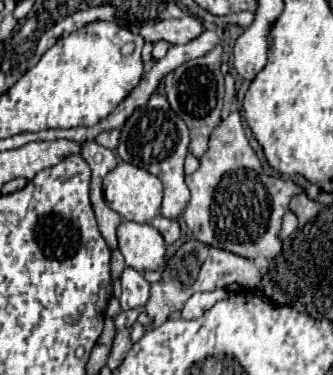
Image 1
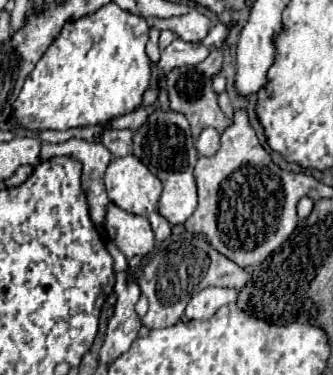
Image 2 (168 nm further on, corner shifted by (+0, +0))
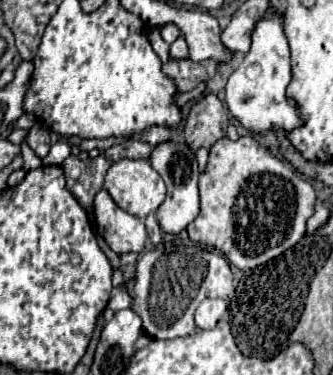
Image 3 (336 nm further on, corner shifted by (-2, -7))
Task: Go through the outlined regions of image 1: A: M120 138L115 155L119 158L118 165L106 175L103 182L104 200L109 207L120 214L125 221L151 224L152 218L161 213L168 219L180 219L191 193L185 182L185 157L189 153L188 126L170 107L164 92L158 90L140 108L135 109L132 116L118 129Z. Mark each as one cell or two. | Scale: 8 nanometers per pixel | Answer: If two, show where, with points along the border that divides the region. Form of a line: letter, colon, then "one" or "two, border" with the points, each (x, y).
A: two, border (119, 160), (140, 166), (154, 174), (161, 182), (160, 212)

